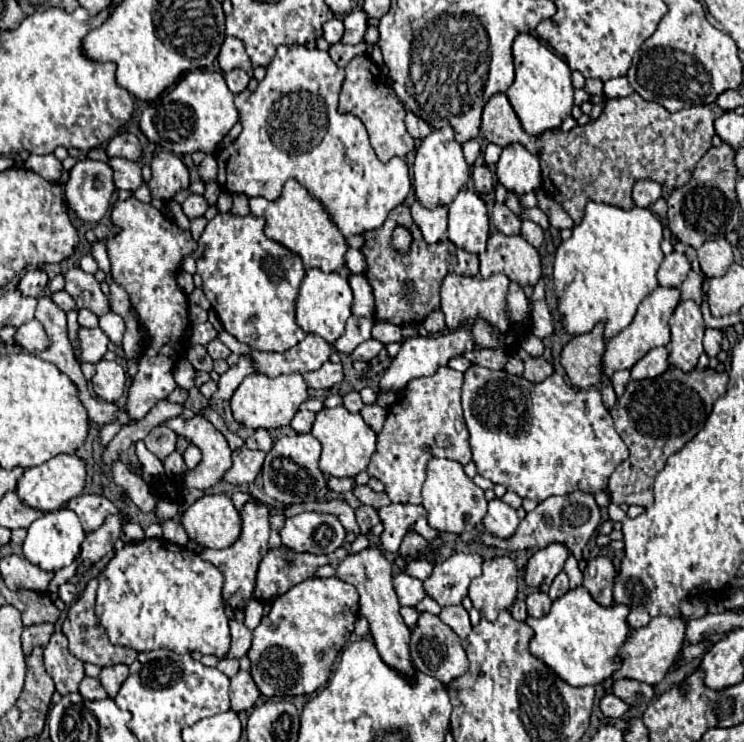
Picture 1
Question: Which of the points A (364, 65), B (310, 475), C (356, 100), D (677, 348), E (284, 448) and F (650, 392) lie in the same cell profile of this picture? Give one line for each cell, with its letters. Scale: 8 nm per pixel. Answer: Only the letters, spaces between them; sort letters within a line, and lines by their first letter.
A C
B E
D
F

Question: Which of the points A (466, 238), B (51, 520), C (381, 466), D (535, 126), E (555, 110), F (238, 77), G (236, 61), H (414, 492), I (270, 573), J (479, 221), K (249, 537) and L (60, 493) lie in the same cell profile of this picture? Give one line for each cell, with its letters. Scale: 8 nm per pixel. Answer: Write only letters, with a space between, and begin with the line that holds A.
A J
B
C H
D E
F
G
I
K
L

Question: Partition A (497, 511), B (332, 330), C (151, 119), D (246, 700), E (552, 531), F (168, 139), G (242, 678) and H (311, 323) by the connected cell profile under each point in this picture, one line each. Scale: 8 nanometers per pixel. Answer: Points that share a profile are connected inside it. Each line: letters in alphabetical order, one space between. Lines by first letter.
A
B H
C F
D G
E

